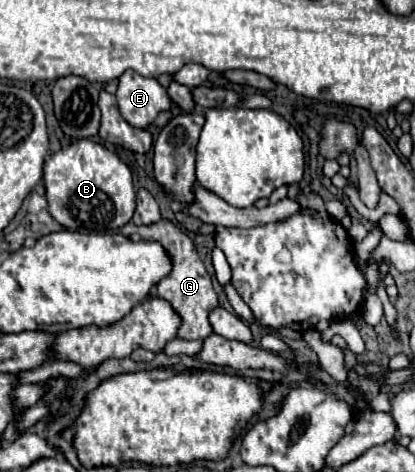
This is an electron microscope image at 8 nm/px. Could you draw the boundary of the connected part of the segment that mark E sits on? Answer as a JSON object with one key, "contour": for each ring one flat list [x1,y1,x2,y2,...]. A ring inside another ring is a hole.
{"contour":[[125,70,121,74,117,104,121,116,133,128,147,128,159,112,171,108,167,90,155,78,143,78,135,70]]}

